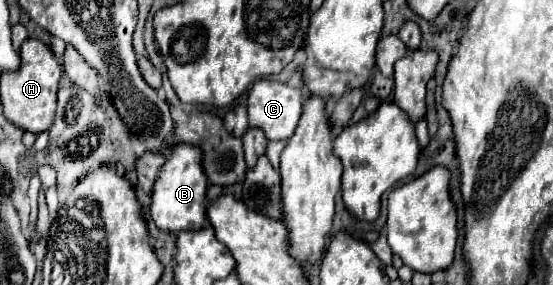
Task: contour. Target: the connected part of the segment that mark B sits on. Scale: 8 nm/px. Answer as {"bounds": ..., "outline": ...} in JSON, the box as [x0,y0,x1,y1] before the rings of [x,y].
{"bounds":[150,145,208,233],"outline":[[[176,145],[170,151],[152,189],[150,215],[156,227],[166,233],[178,233],[184,229],[200,229],[206,221],[206,187],[208,187],[208,179],[202,171],[198,147]]]}

